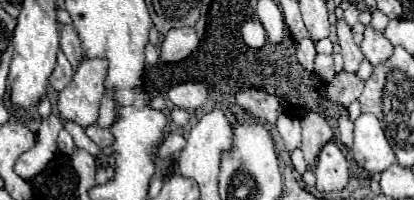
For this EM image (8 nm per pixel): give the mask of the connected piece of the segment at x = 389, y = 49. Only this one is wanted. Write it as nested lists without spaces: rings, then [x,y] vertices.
[[[371,24],[365,26],[365,34],[363,34],[363,42],[361,42],[361,52],[365,54],[365,58],[377,66],[381,62],[385,62],[385,58],[389,58],[389,54],[393,54],[393,44],[385,38],[383,32],[375,30]]]

